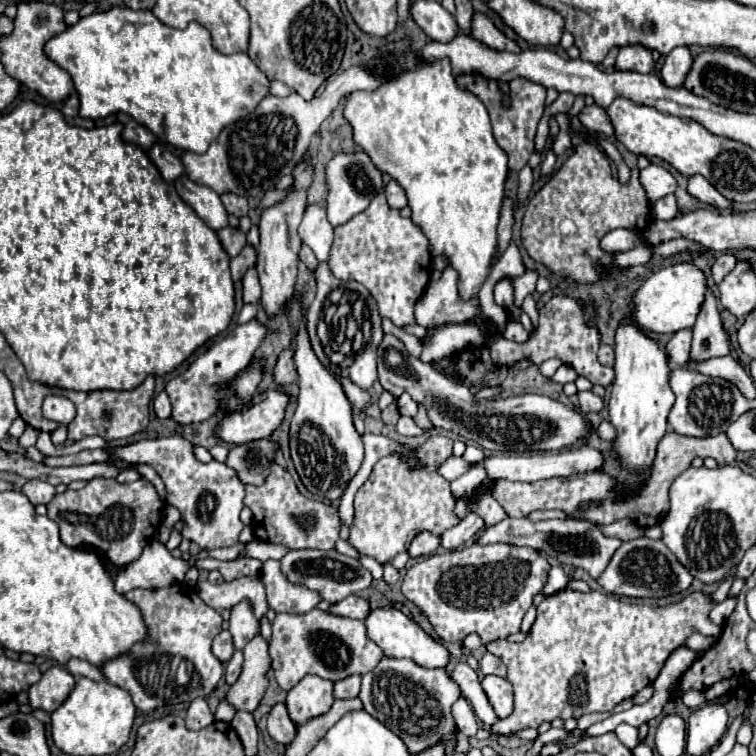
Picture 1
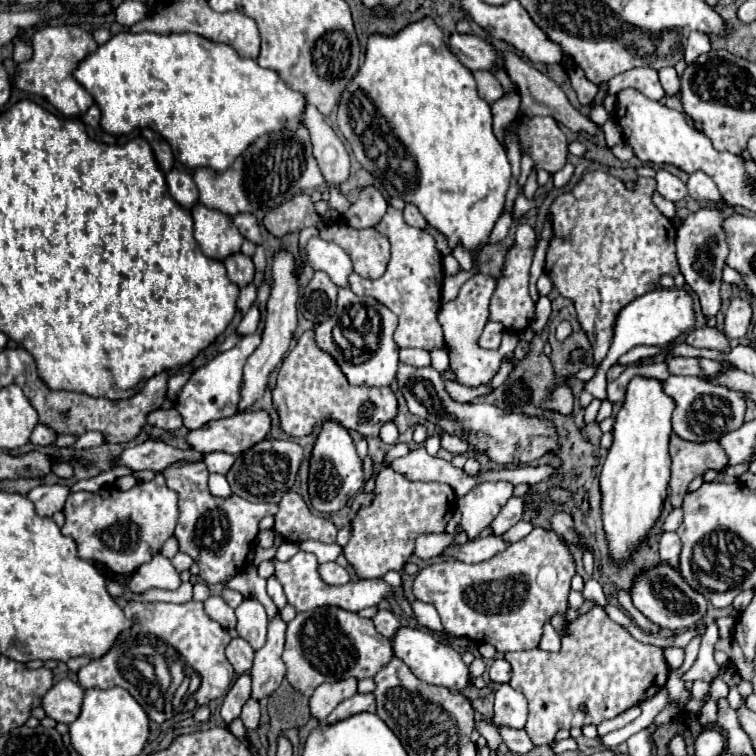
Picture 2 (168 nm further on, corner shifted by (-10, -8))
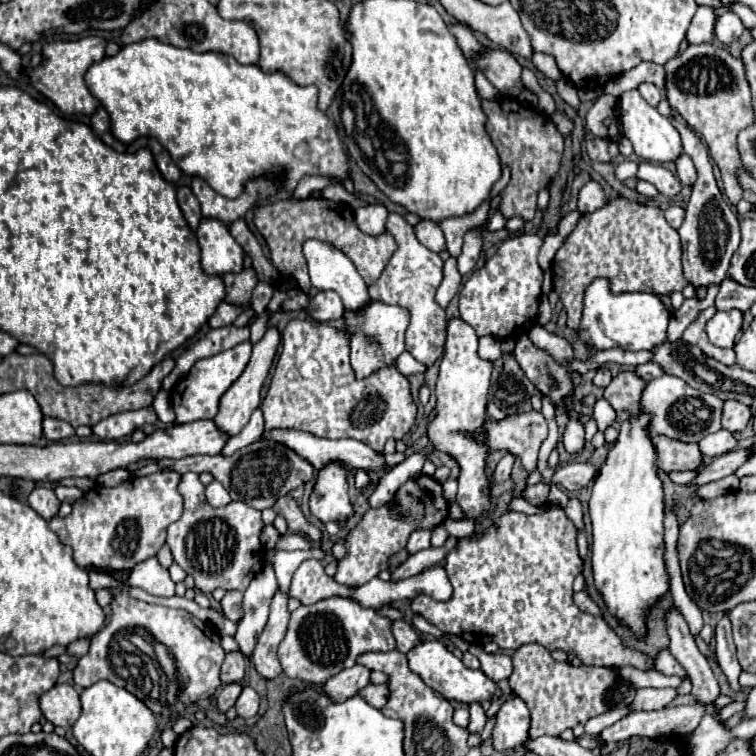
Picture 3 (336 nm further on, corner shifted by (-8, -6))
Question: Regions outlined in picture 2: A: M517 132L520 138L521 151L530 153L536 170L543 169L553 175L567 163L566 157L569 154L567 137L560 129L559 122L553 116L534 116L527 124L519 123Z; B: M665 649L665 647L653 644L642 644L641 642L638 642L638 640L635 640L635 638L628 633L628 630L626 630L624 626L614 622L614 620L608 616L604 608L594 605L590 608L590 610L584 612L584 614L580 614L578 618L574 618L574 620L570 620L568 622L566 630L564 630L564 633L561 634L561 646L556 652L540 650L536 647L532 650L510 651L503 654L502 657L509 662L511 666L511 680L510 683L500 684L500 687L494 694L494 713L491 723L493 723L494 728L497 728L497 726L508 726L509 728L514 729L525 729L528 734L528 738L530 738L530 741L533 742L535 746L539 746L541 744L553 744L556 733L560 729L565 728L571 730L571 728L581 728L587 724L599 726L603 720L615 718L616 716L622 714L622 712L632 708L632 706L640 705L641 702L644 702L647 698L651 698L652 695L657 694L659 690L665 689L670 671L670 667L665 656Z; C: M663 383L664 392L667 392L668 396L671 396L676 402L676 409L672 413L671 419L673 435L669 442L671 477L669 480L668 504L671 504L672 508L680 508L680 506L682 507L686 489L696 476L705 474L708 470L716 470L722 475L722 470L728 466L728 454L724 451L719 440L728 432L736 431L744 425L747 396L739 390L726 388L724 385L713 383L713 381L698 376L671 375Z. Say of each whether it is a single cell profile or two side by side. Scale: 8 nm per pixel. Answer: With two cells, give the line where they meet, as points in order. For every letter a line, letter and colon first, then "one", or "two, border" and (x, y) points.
A: one
B: two, border (510, 683), (509, 685), (525, 698), (528, 708), (525, 728)
C: two, border (673, 434), (675, 433), (684, 439), (696, 442), (718, 441)

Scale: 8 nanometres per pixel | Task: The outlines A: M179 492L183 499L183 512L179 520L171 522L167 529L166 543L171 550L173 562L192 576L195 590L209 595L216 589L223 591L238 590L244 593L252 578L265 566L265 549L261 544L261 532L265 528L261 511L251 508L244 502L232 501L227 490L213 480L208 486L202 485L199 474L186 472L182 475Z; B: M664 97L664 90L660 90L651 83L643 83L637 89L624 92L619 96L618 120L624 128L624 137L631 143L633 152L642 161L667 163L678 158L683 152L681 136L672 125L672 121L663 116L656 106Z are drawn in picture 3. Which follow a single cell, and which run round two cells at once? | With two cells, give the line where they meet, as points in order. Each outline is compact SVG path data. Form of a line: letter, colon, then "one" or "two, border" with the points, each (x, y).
A: two, border (205, 487), (204, 495), (212, 506), (220, 507), (233, 501)
B: two, border (637, 88), (637, 91), (655, 108)

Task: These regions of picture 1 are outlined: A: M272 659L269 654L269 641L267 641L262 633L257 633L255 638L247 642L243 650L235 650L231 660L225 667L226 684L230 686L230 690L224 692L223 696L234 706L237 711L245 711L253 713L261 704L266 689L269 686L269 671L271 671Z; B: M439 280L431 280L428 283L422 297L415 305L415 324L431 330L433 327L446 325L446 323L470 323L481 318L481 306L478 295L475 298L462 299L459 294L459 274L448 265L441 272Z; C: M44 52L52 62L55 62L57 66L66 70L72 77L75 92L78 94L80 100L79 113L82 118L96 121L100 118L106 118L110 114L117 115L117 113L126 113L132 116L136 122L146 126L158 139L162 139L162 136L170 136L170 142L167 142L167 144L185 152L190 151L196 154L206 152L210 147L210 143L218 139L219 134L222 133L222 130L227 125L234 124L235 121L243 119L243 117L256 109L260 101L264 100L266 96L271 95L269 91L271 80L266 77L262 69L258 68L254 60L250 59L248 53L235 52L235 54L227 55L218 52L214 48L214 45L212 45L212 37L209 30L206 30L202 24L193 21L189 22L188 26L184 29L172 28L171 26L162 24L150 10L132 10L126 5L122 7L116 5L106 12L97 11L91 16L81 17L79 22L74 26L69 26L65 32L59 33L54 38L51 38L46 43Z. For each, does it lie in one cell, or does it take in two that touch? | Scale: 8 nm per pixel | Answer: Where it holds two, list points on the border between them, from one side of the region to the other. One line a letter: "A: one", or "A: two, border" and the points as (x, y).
A: two, border (242, 651), (243, 660), (240, 673), (235, 682), (230, 686)
B: one
C: one

